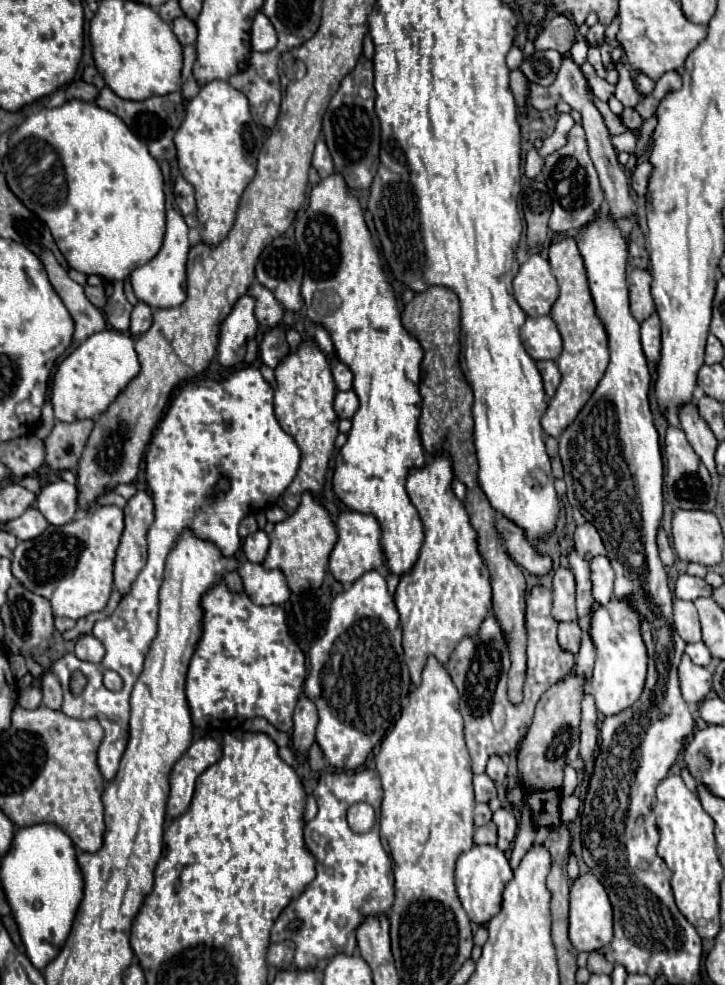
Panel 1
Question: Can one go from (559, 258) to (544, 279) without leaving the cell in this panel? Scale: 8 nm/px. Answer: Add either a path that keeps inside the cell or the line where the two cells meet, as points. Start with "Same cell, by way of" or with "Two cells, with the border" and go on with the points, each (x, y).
Two cells, with the border (546, 255), (559, 288), (559, 296), (556, 302), (554, 302), (554, 306), (552, 306), (550, 315)

